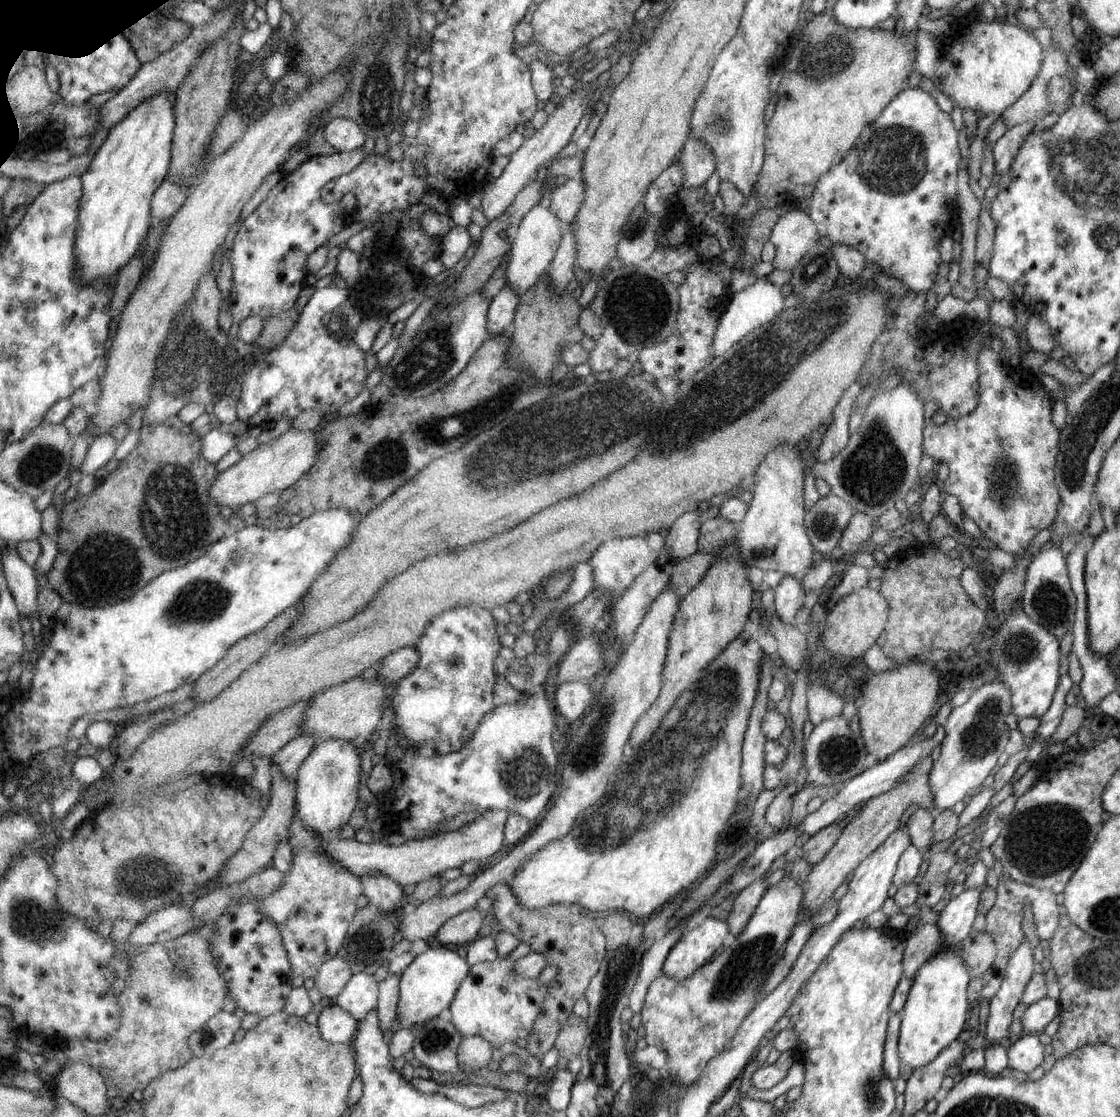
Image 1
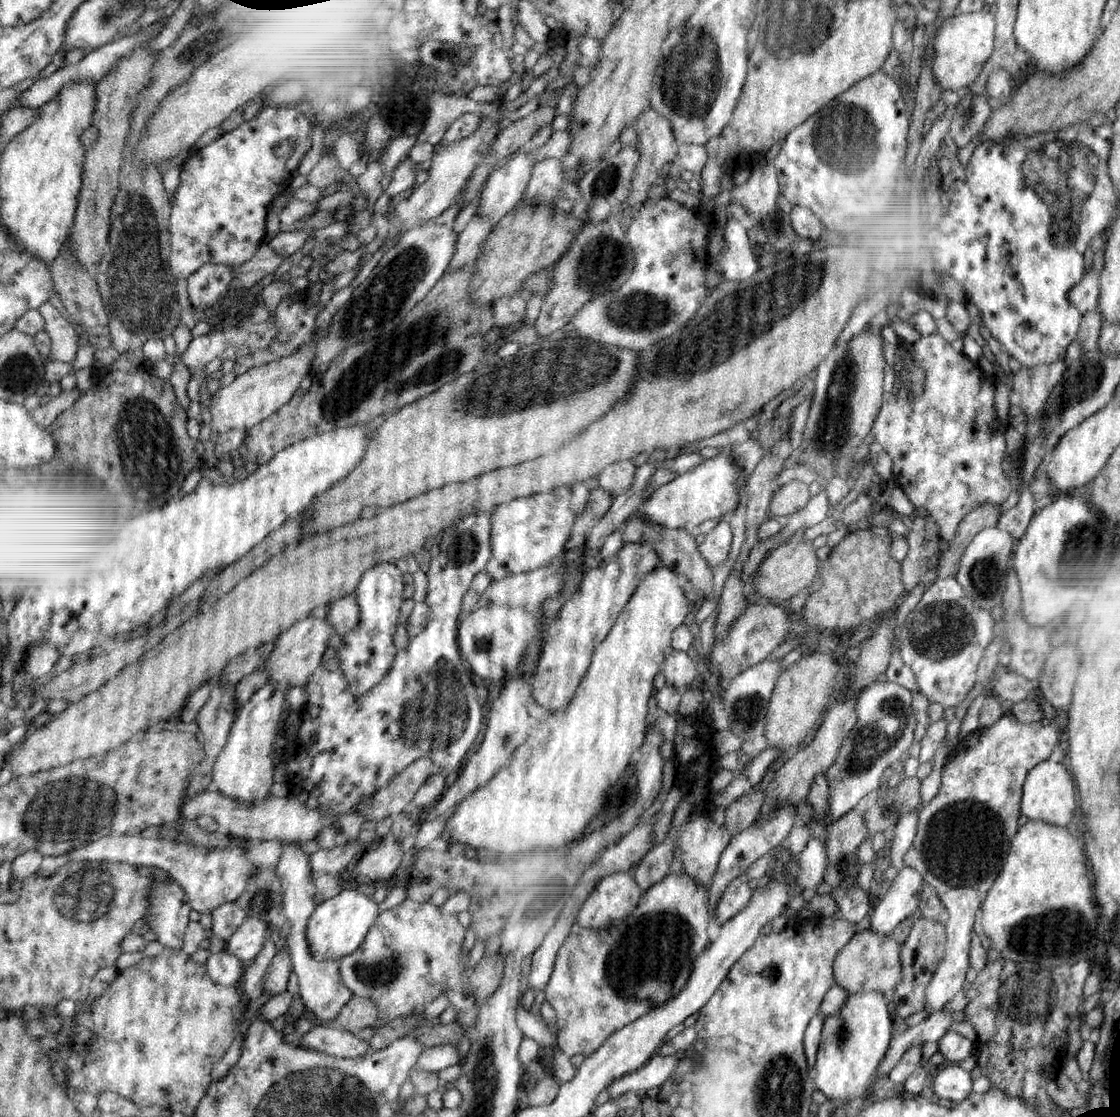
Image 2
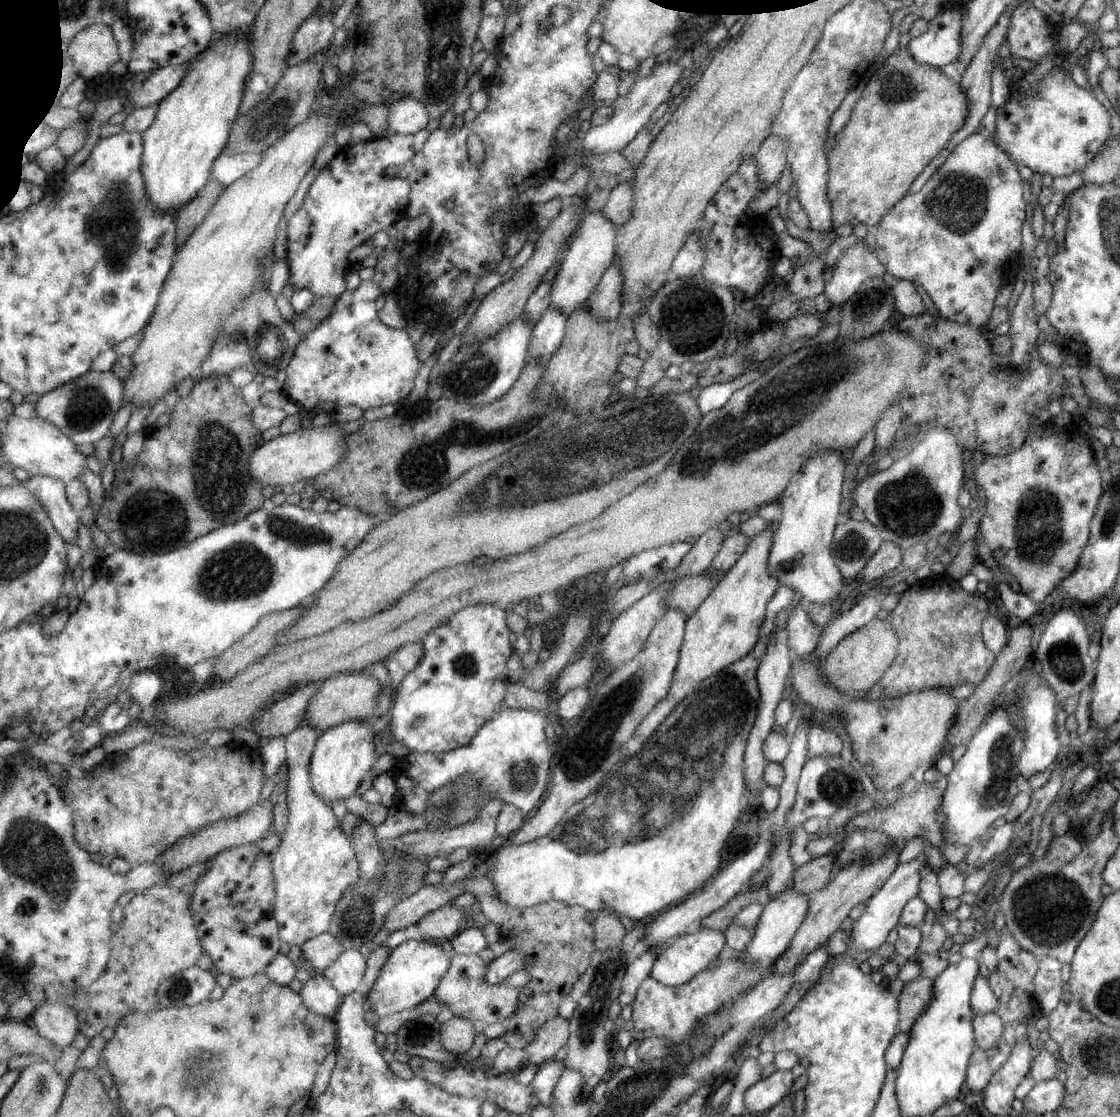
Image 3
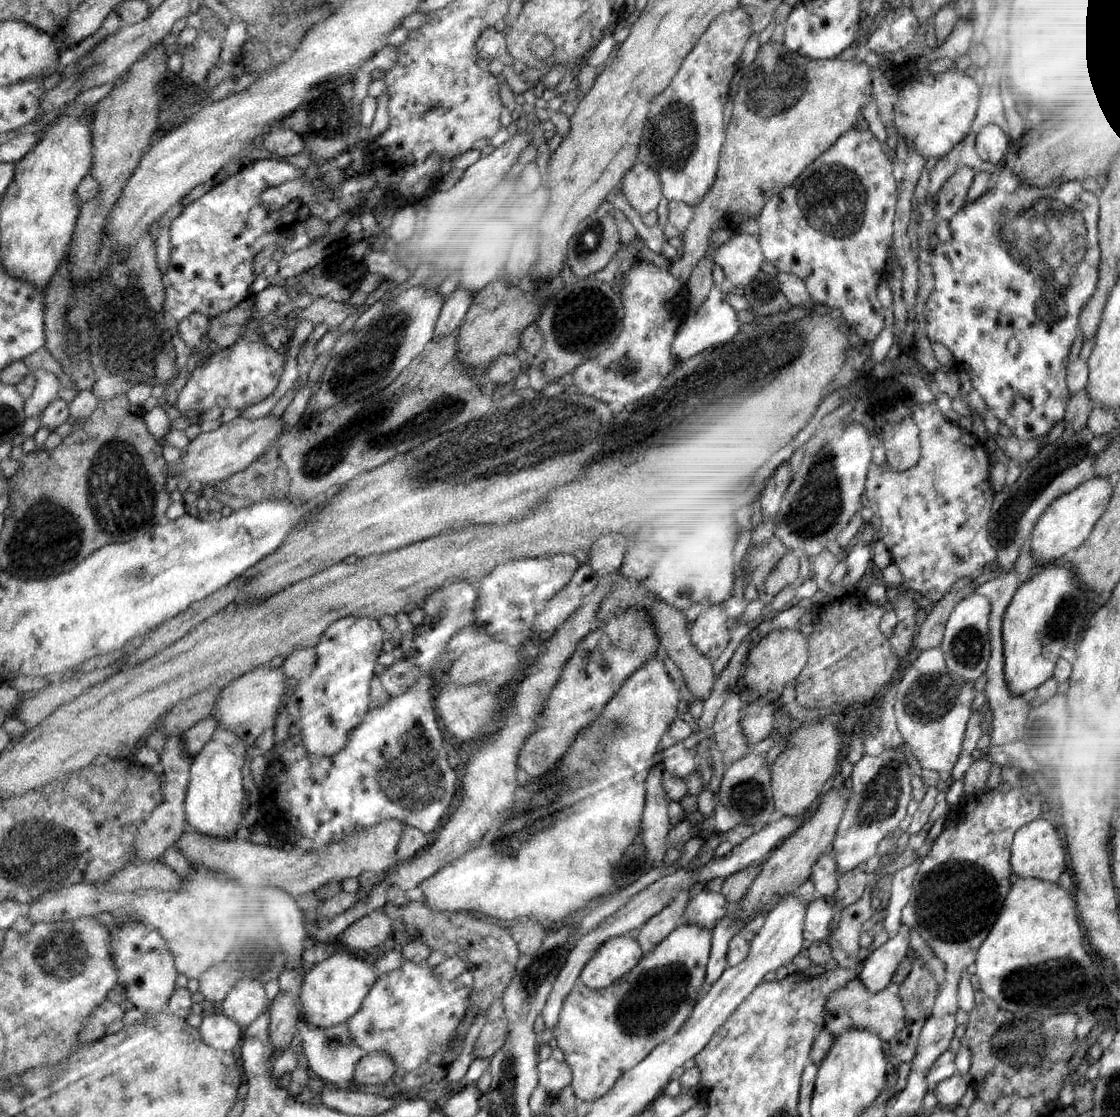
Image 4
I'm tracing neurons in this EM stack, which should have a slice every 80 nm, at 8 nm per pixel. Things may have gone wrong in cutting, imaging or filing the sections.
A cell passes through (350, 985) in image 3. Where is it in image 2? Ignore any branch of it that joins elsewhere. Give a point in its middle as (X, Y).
(247, 944)

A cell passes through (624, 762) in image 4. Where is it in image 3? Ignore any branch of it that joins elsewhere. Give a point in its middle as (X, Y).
(654, 830)

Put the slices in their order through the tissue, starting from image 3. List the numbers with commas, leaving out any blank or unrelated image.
3, 1, 4, 2

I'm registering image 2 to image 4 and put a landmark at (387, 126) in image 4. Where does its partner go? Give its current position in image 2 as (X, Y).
(390, 73)

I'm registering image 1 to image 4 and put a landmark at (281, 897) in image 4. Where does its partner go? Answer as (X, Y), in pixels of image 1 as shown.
(388, 891)

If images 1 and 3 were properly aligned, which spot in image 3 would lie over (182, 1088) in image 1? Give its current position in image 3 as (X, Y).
(155, 1036)

